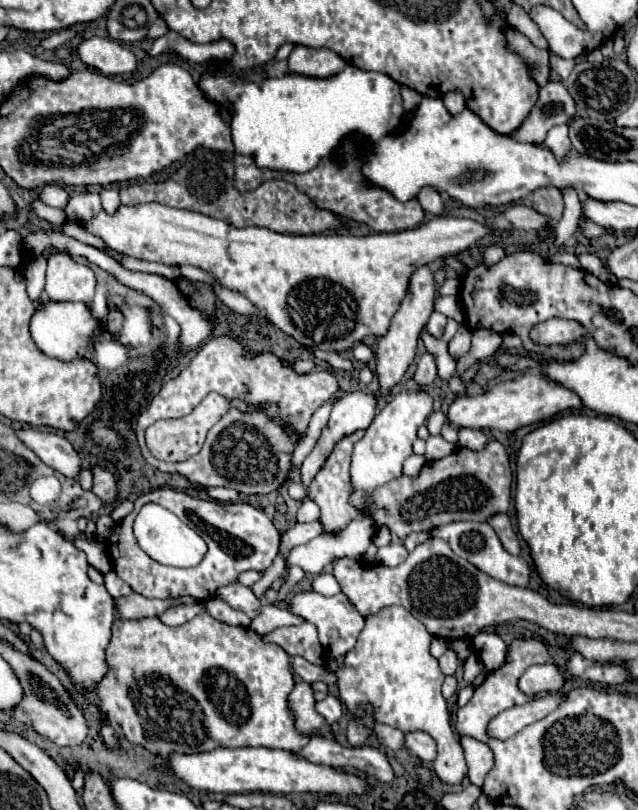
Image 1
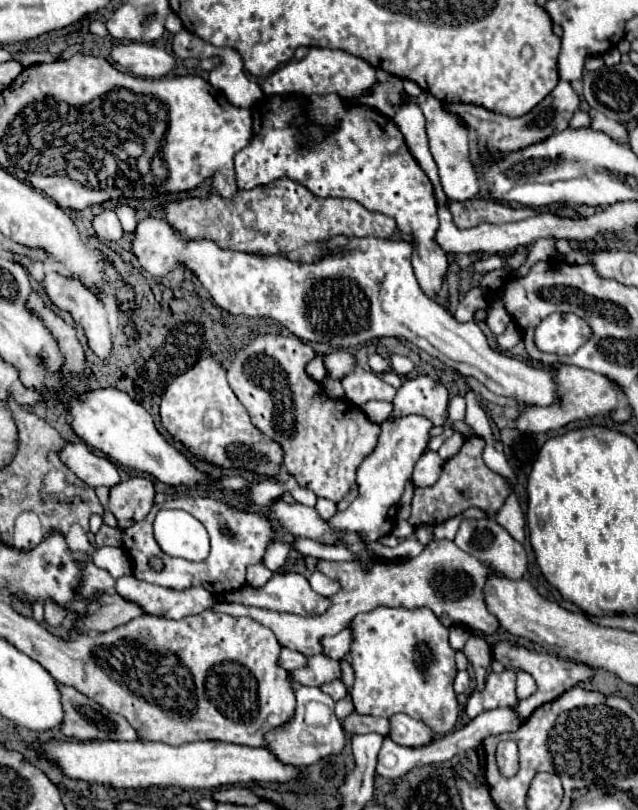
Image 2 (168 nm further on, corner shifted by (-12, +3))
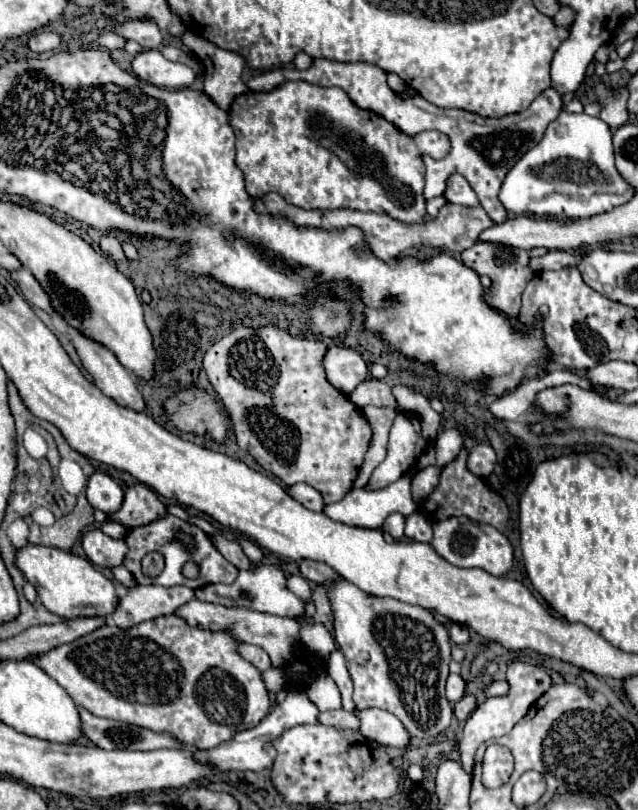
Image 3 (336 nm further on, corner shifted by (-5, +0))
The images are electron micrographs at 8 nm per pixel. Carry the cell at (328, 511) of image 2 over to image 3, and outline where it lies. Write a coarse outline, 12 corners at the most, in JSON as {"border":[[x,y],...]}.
{"border":[[411,477],[385,489],[355,487],[325,507],[325,515],[365,529],[381,529],[391,513],[417,509]]}

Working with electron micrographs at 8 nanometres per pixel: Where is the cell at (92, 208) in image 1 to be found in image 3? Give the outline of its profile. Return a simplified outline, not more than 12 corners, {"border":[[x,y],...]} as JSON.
{"border":[[113,233],[103,235],[99,247],[113,261],[123,261],[125,253]]}

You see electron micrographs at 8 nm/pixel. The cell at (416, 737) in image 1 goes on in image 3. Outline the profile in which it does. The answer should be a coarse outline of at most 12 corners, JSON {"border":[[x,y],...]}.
{"border":[[355,711],[367,739],[403,749],[409,733],[393,713]]}

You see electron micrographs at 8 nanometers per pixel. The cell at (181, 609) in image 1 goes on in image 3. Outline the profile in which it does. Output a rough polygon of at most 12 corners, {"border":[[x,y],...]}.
{"border":[[137,585],[111,619],[131,629],[173,615],[195,593],[185,585]]}

